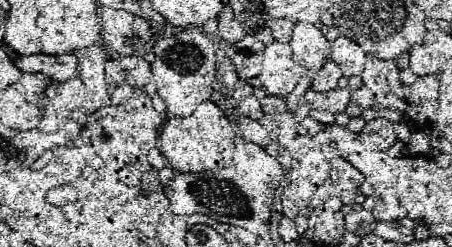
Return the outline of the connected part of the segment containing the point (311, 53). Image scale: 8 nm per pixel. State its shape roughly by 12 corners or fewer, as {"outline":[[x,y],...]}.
{"outline":[[297,22],[291,32],[293,58],[319,68],[329,44],[319,28]]}

